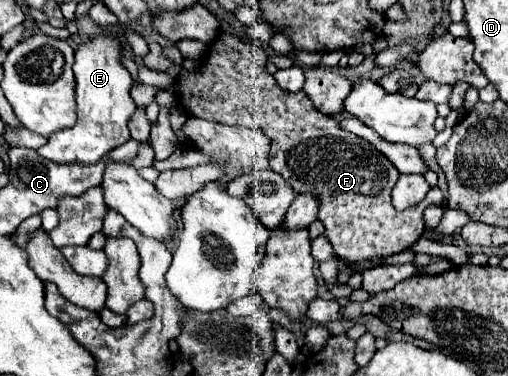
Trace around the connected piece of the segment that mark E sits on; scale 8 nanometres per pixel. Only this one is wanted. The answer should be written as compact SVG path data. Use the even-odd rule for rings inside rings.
M100 35L80 45L72 69L76 77L78 123L48 137L48 143L40 147L38 153L54 163L98 163L104 153L130 139L128 121L136 111L136 103L130 97L134 81L126 67L120 63L118 39L108 35Z

